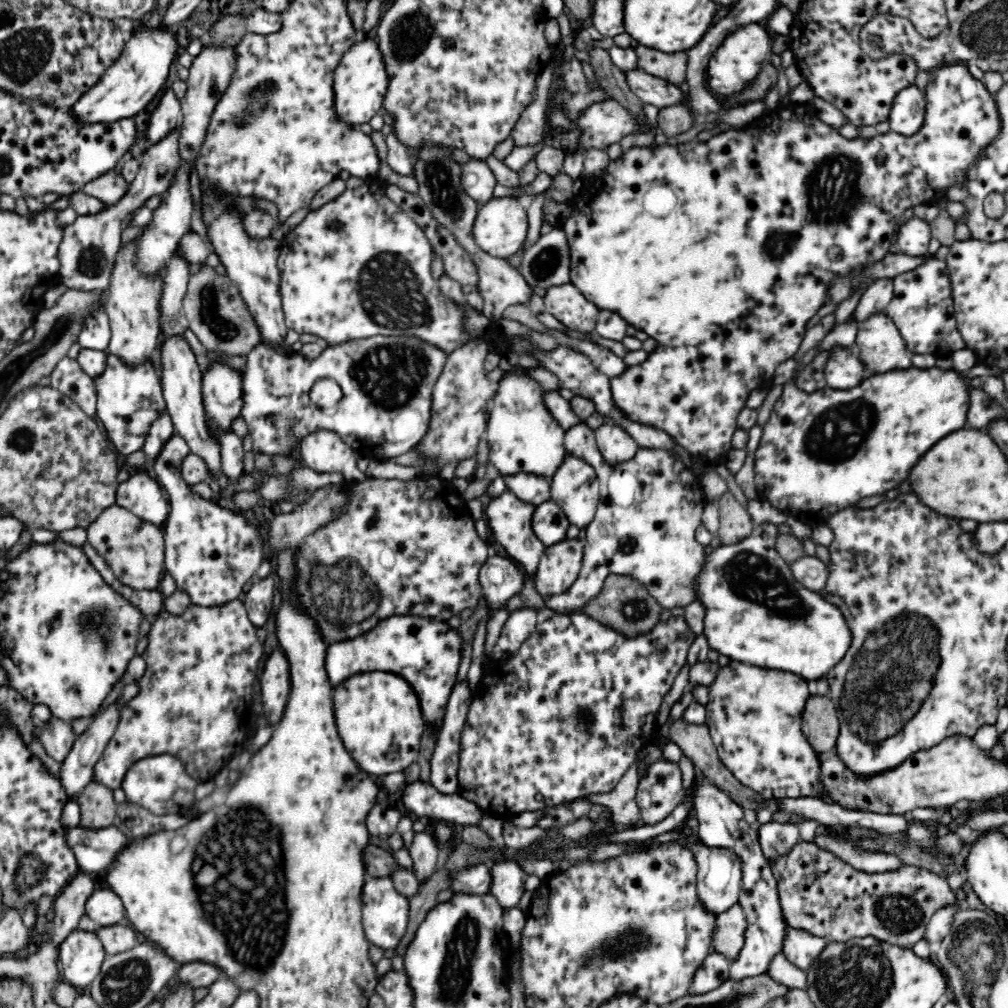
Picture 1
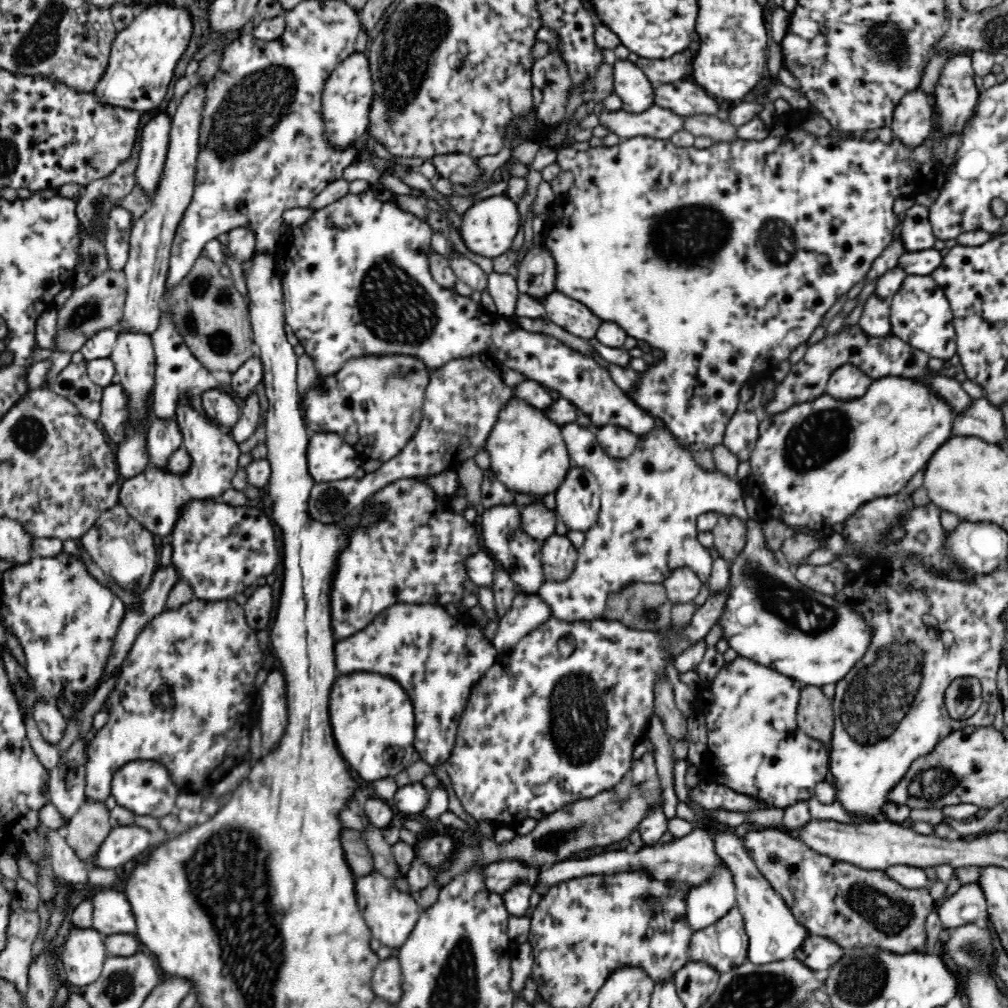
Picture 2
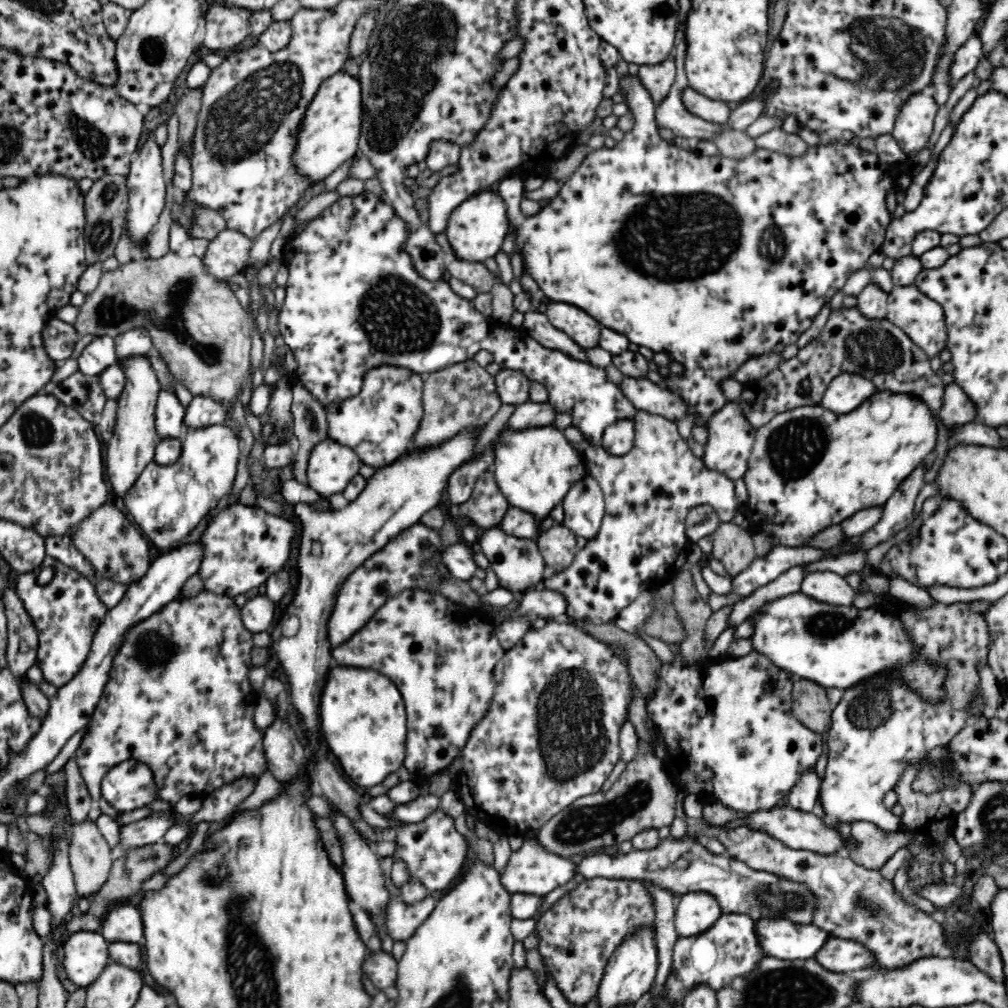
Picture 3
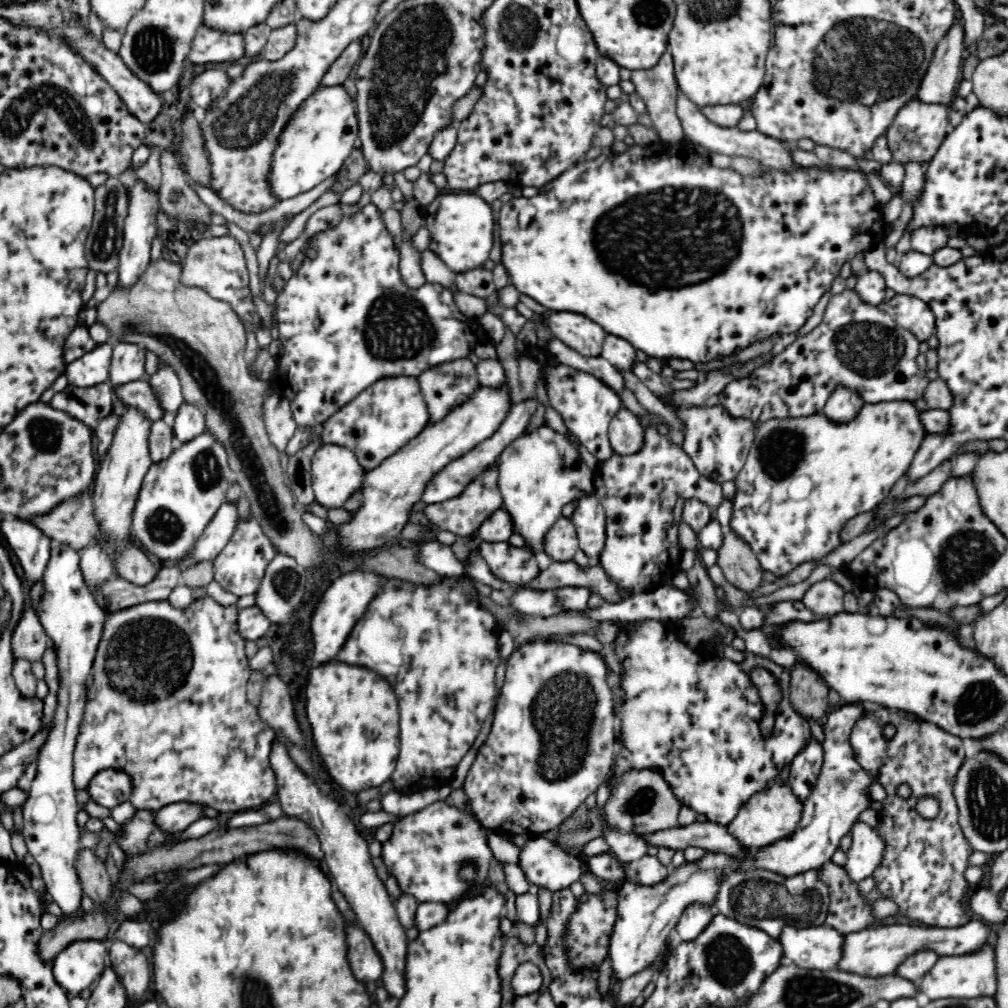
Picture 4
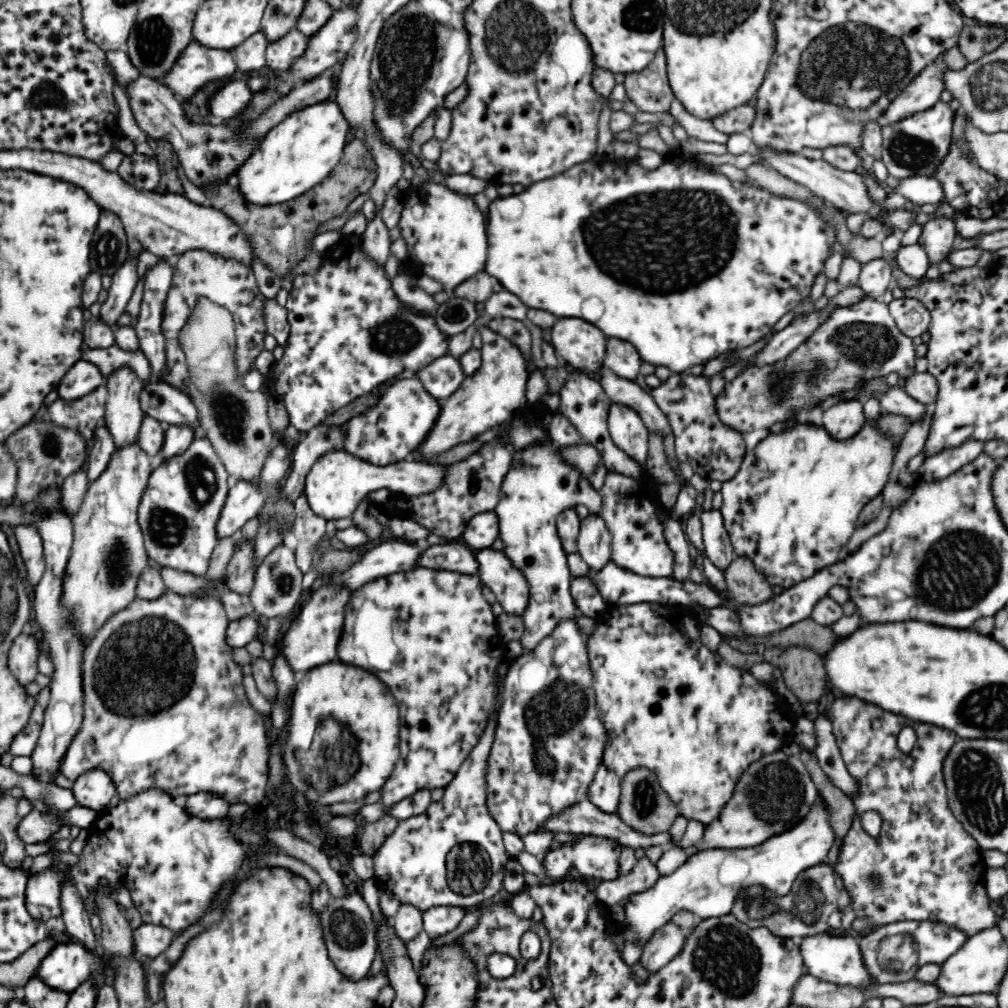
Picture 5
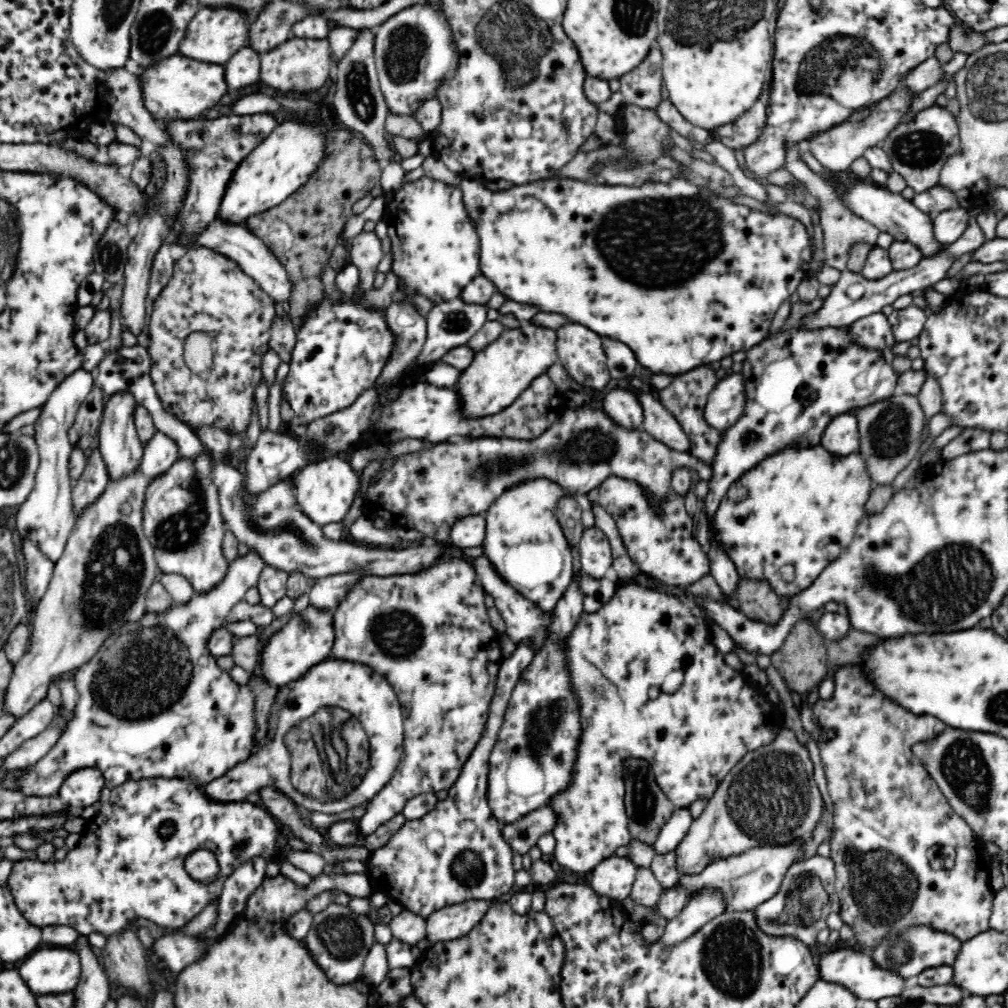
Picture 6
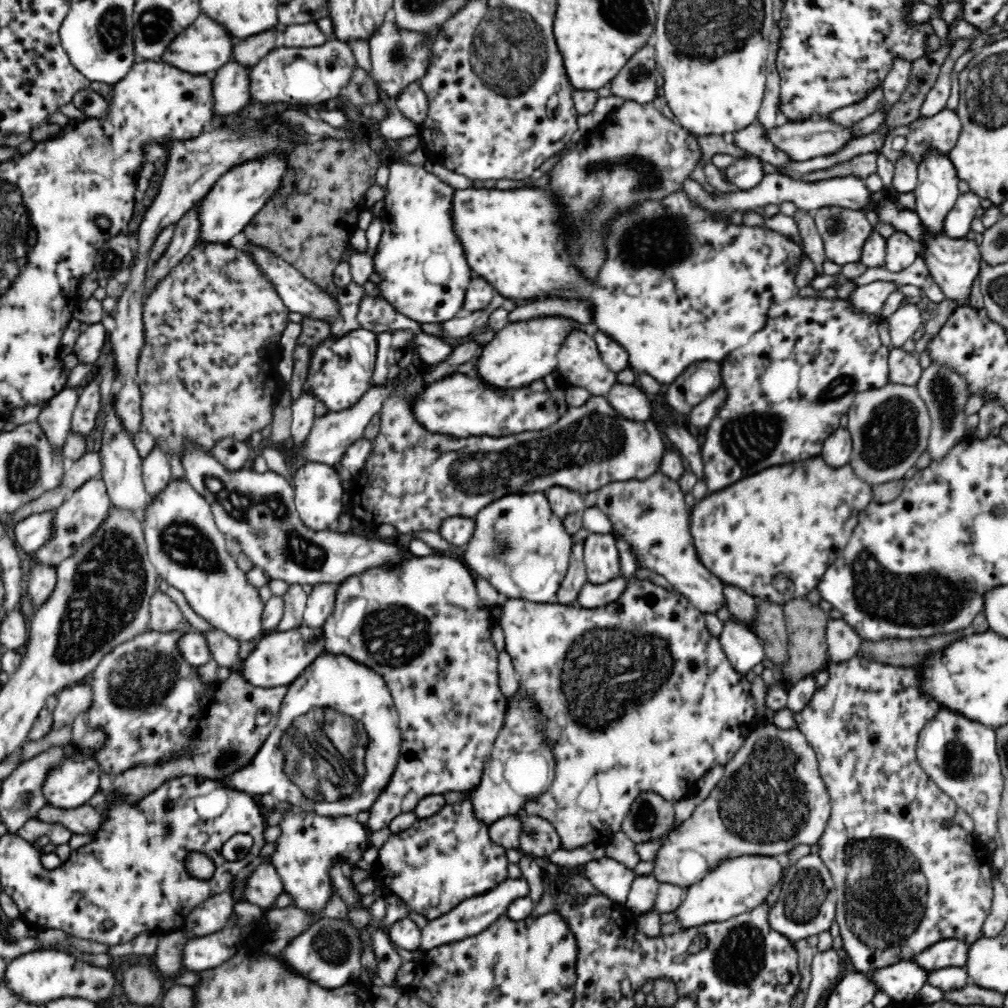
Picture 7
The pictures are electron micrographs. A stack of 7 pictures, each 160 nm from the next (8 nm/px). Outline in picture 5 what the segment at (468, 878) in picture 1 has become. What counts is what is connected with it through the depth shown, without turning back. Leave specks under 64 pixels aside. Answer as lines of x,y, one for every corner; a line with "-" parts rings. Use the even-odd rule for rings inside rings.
575,834
574,840
562,842
552,846
545,854
542,861
546,875
552,878
564,876
571,868
576,869
583,876
593,876
601,880
614,880
618,878
618,860
621,855
623,844
613,838
601,834

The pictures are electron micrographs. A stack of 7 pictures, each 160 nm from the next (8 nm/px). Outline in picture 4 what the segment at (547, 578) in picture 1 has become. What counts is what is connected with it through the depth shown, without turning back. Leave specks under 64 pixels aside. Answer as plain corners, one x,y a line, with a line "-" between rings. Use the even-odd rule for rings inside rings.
560,517
548,531
544,551
553,560
566,562
572,561
572,557
579,549
577,529
571,517

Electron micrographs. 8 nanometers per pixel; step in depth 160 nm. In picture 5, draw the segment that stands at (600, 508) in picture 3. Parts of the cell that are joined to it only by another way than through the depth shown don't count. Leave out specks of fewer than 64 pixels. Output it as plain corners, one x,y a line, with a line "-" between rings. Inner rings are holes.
589,513
585,519
581,519
577,548
577,552
586,562
591,572
601,571
608,562
612,561
612,535
601,515

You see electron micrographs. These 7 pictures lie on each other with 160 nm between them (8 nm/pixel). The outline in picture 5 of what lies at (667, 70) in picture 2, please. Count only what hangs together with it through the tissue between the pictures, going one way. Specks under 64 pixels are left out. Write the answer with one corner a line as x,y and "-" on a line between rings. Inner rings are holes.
658,48
653,62
650,62
650,65
646,66
646,69
638,73
626,74
623,85
626,96
640,111
668,112
670,110
670,102
675,99
675,96
672,89
670,89
667,77
667,59
664,49

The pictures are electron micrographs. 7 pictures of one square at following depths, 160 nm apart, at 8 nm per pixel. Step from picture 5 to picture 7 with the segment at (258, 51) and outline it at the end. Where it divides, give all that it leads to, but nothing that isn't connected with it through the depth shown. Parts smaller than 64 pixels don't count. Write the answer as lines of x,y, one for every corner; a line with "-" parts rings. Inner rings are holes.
231,60
211,75
214,115
222,117
233,114
250,101
249,70

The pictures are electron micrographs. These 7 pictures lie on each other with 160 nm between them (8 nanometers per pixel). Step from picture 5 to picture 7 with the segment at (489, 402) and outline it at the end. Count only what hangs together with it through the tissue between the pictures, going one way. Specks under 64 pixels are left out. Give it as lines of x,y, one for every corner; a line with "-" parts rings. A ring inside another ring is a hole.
536,316
509,322
479,352
477,374
495,388
522,388
557,368
557,354
566,337
578,330
578,322
566,316

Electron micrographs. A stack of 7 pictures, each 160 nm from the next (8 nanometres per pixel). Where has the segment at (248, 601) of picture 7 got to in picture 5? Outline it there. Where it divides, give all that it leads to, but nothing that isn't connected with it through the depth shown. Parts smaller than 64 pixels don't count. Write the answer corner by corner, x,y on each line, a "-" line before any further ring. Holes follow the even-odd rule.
195,439
182,455
154,465
137,514
146,551
153,565
158,568
175,568
194,576
205,577
214,548
220,540
217,536
217,524
229,493
228,476
221,458
207,439

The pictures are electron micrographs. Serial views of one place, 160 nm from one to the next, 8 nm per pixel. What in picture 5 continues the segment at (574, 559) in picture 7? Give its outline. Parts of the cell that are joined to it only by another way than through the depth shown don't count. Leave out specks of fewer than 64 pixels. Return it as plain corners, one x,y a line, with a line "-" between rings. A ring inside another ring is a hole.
564,618
534,650
521,654
508,664
486,777
487,805
492,818
504,832
513,832
523,838
550,818
550,814
586,797
596,768
602,762
606,729
596,710
586,644
587,635
580,630
577,618

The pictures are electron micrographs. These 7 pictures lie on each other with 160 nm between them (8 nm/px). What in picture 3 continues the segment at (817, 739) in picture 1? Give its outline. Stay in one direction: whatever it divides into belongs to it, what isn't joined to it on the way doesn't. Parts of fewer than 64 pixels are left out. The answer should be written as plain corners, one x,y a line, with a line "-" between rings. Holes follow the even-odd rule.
798,677
791,695
792,714
810,730
825,735
834,707
827,690
812,680

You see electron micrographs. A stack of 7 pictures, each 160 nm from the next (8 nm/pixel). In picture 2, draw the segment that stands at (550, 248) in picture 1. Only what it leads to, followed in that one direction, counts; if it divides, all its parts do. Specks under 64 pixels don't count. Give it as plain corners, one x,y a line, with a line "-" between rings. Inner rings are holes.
537,244
527,251
517,271
519,294
530,295
542,301
551,292
554,292
556,265
554,265
554,259
546,247

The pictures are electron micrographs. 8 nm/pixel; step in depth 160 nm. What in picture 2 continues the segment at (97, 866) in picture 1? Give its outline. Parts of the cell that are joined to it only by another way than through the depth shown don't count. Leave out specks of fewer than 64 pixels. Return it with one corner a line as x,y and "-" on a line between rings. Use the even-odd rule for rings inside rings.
133,824
116,826
105,838
95,856
100,868
116,868
139,854
148,852
151,832

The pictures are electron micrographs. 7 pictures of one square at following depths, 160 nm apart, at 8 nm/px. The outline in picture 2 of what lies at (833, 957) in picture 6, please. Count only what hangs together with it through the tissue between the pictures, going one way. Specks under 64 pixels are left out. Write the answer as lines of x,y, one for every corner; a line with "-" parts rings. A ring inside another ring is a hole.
704,821
703,825
710,831
716,852
721,856
726,868
731,871
735,882
737,907
742,910
746,933
749,937
748,961
755,964
767,964
795,957
796,950
802,948
802,943
806,941
806,938
810,938
811,934
808,933
808,929
799,924
792,909
785,904
768,880
760,874
756,863
748,857
744,849
742,837
736,836
732,827
714,821

